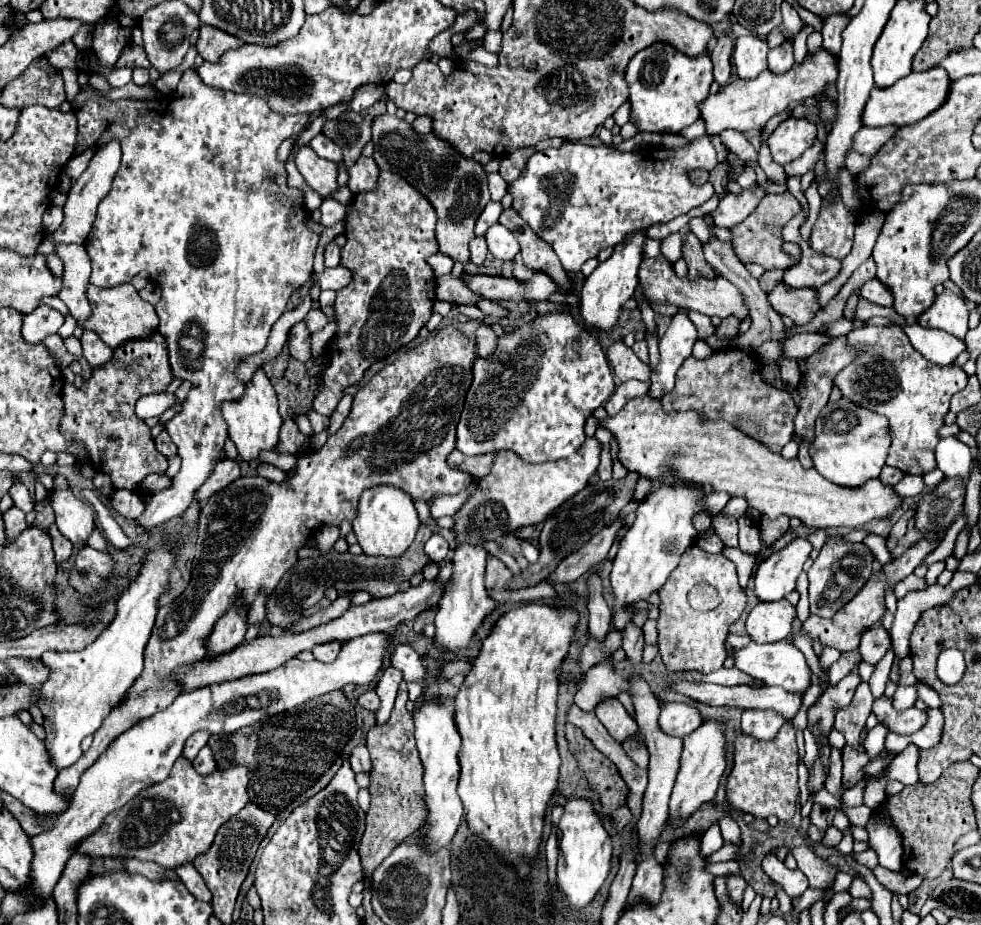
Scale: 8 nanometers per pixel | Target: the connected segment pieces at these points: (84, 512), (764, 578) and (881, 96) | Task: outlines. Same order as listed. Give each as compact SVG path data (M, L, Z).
M55 476L51 506L55 510L59 532L73 544L87 544L91 532L95 530L93 508L71 494L67 480L63 476Z
M797 538L783 550L771 554L755 570L755 596L759 602L777 602L795 590L795 580L803 570L813 546L807 538Z
M935 66L925 72L911 72L911 76L905 76L903 80L899 80L899 84L893 84L891 88L885 88L885 90L873 88L871 98L863 110L863 126L915 124L945 104L945 100L949 96L949 88L951 88L951 78L949 78L947 70L943 70L941 66Z

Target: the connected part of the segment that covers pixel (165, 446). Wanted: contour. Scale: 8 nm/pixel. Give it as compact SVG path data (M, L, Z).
M165 430L155 438L155 446L157 446L157 450L159 450L163 456L167 456L167 458L175 456L175 452L177 452L175 444L173 444L173 442L171 442L171 438L165 434Z

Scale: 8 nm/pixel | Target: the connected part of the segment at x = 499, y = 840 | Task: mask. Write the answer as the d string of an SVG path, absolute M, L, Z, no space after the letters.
M531 602L529 606L517 606L509 612L505 612L495 626L491 628L489 636L483 640L481 650L477 654L477 658L473 660L471 670L465 674L465 682L459 688L459 694L455 698L455 726L457 732L461 734L461 750L459 750L459 766L461 766L461 774L459 774L459 796L465 808L465 818L469 822L469 828L479 834L483 840L487 840L499 856L503 856L507 862L511 862L517 872L521 876L529 874L529 862L531 858L535 858L537 850L539 850L539 842L541 842L541 834L543 834L543 824L545 824L545 812L549 806L549 800L555 794L557 788L557 776L559 776L559 766L561 766L561 758L557 752L557 742L555 742L555 702L557 702L557 690L559 690L559 668L561 662L567 656L569 644L573 640L575 628L579 624L579 612L575 608L553 608L553 606L545 606L545 604L535 604Z

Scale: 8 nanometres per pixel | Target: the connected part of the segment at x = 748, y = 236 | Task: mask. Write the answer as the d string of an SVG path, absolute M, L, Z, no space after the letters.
M783 192L783 194L767 194L759 206L737 226L731 228L731 240L729 244L733 246L735 256L743 262L743 264L759 264L765 270L771 268L791 268L795 266L799 260L789 256L783 250L783 238L781 238L781 228L797 214L801 212L801 204L797 202L797 198L791 192Z

